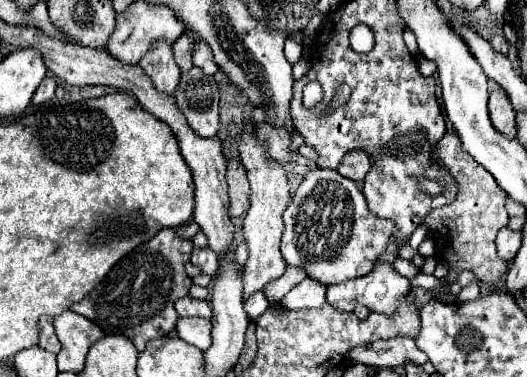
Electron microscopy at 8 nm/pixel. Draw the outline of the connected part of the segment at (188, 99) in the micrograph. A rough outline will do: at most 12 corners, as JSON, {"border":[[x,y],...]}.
{"border":[[199,68],[177,106],[197,136],[219,134],[219,88]]}

